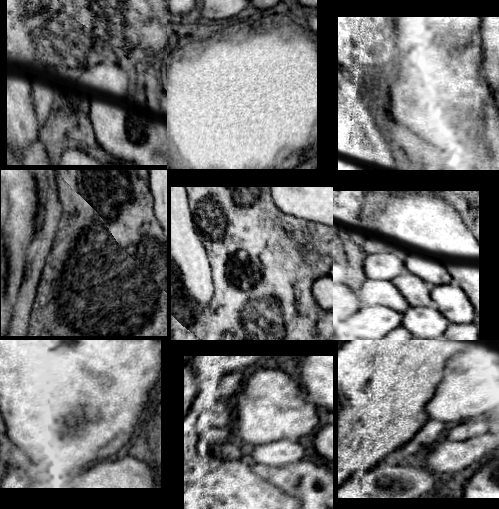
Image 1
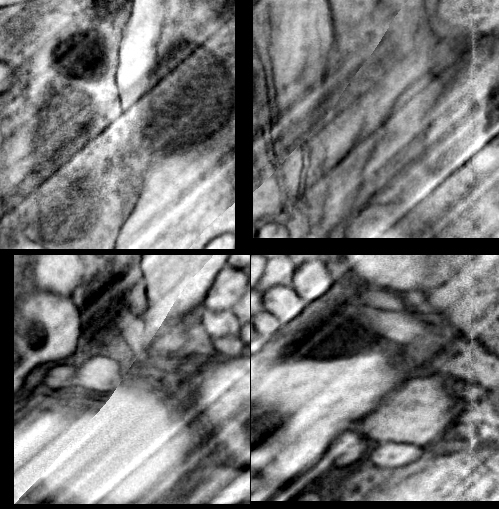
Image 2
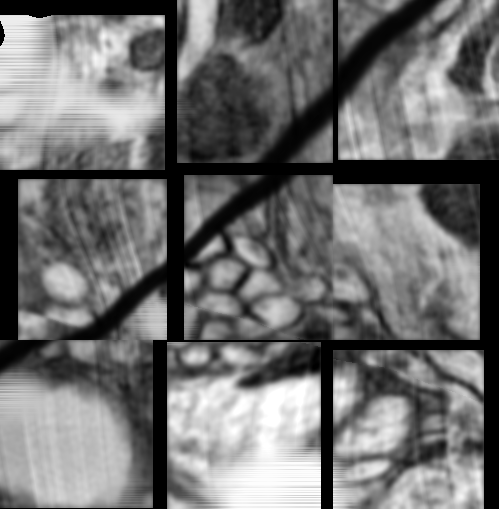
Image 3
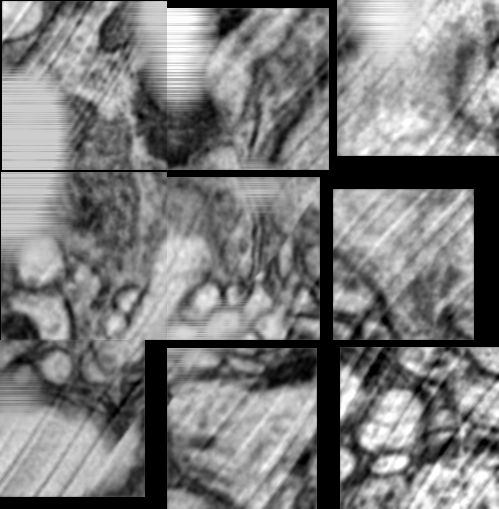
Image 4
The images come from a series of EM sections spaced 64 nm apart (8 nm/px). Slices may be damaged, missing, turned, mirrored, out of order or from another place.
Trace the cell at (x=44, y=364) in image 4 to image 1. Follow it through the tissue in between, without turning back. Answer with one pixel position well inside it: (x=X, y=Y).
(x=224, y=1)

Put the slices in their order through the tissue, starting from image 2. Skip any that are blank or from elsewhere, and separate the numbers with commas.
2, 1, 3, 4

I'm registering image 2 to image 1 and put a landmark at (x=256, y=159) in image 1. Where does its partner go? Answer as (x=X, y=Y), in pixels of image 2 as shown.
(x=67, y=491)

